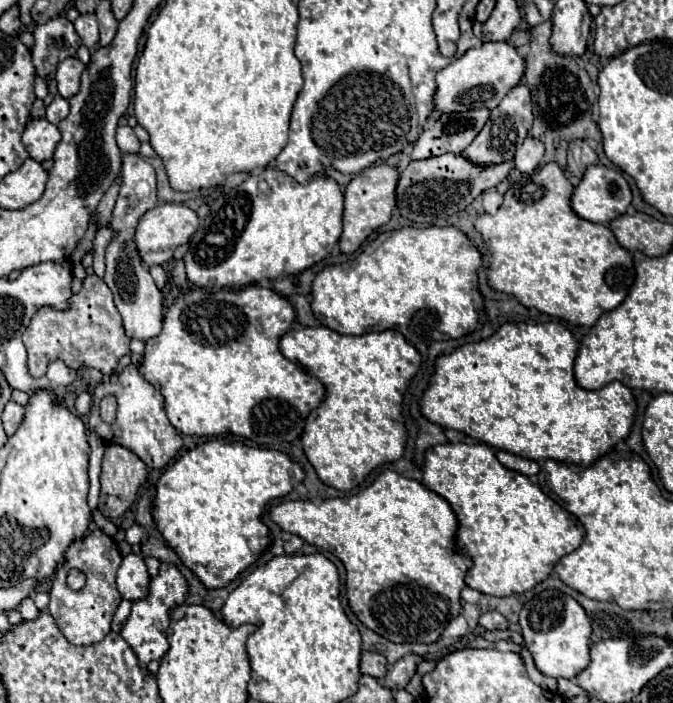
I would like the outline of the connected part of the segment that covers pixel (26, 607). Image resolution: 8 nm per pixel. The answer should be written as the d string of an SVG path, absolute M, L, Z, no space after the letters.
M24 598L20 602L20 614L24 616L24 620L36 620L36 616L40 616L40 610L32 602L32 598Z

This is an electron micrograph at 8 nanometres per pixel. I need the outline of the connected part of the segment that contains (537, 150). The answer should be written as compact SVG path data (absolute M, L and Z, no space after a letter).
M526 138L514 156L514 164L520 172L532 174L538 168L542 156L544 156L544 144L540 144L540 140L536 138Z

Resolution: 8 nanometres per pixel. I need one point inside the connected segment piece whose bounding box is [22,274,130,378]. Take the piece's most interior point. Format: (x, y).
(90, 332)

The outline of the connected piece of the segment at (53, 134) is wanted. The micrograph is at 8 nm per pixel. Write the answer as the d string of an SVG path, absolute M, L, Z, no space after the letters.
M34 118L26 126L22 142L30 158L34 158L36 162L44 162L52 158L56 144L60 144L60 130L56 124L48 122L46 118Z

